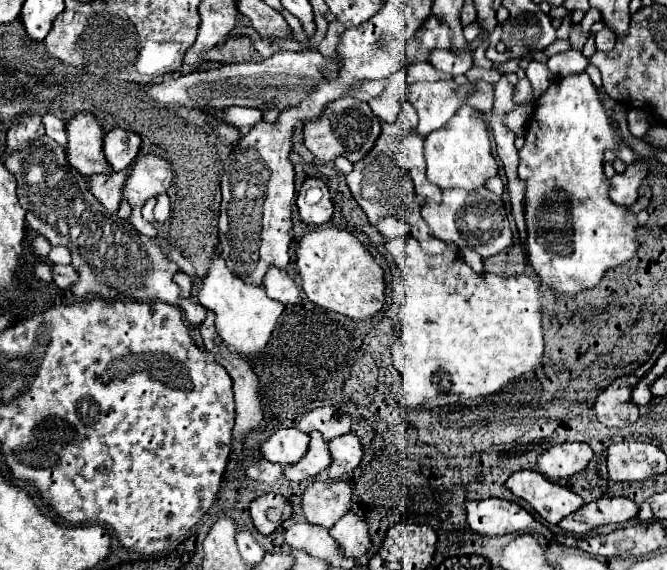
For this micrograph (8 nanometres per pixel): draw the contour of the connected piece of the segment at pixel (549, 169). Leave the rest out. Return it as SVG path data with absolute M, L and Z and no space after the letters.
M586 72L558 78L538 100L534 120L526 134L526 144L520 150L518 176L526 182L526 224L528 224L528 262L540 282L560 296L576 296L580 290L594 288L606 270L628 262L638 248L636 216L630 216L626 206L618 206L608 198L608 178L604 176L604 150L614 148L618 158L634 164L636 154L626 144L616 144L614 128L598 100L596 88Z

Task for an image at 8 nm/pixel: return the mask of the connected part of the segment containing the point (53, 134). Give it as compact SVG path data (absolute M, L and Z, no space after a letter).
M44 114L42 116L42 124L44 124L44 130L46 130L46 136L56 140L62 148L66 146L66 126L64 122L56 116L56 114Z

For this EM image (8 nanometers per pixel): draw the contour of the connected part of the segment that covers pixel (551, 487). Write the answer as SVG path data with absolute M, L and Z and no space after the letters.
M532 470L514 472L506 486L514 496L526 500L550 524L558 524L564 516L576 512L584 504L584 500L572 490L554 484Z

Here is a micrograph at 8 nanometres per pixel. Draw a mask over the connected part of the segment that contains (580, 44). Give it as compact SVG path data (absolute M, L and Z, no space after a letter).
M572 24L572 32L570 32L570 36L568 36L570 48L574 48L574 50L582 52L582 48L584 48L586 40L588 40L588 32L582 32L578 24Z

